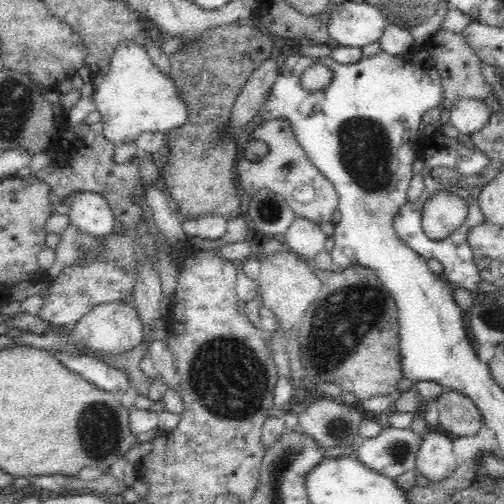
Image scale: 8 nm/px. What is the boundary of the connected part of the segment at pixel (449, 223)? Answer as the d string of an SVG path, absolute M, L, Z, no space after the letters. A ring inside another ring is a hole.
M438 192L426 202L421 212L423 231L430 240L437 241L458 230L468 216L468 205L454 194Z

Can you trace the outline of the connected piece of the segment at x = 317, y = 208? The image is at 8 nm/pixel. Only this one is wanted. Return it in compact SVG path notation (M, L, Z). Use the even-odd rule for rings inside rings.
M285 118L262 122L251 133L251 138L266 143L269 151L258 162L252 162L246 157L238 161L236 177L244 192L254 198L262 189L271 190L272 194L285 199L296 218L306 218L319 225L330 222L334 210L339 206L338 194L334 185L310 163L296 141L291 124Z

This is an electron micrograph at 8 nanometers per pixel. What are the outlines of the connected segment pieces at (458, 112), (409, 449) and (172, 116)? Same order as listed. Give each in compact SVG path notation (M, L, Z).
M480 99L456 101L449 112L449 123L455 126L460 134L468 135L484 128L490 116L486 103Z
M384 428L375 438L364 439L355 454L374 473L395 479L416 469L421 442L422 436L412 430Z
M124 41L112 56L109 73L100 79L93 96L101 116L102 135L116 145L136 143L145 132L168 133L186 122L186 103L178 97L172 77L162 75L147 50Z

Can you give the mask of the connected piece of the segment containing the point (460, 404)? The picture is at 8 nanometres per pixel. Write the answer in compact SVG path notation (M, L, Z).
M445 389L436 400L436 407L440 426L453 438L474 436L484 425L474 402L460 392Z

